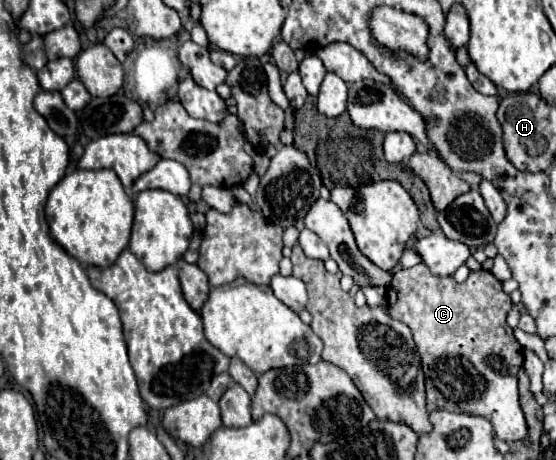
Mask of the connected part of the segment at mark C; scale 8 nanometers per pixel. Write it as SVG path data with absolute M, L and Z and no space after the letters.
M424 264L412 268L400 268L392 276L388 290L388 312L394 320L406 324L412 330L418 354L422 358L422 370L426 376L426 398L438 408L450 412L462 412L472 416L484 416L490 420L496 436L504 442L516 442L526 438L526 420L518 402L516 374L524 364L524 354L514 338L512 328L506 324L506 316L512 310L510 296L502 290L502 282L490 270L470 272L468 280L458 284L452 276L436 278Z

